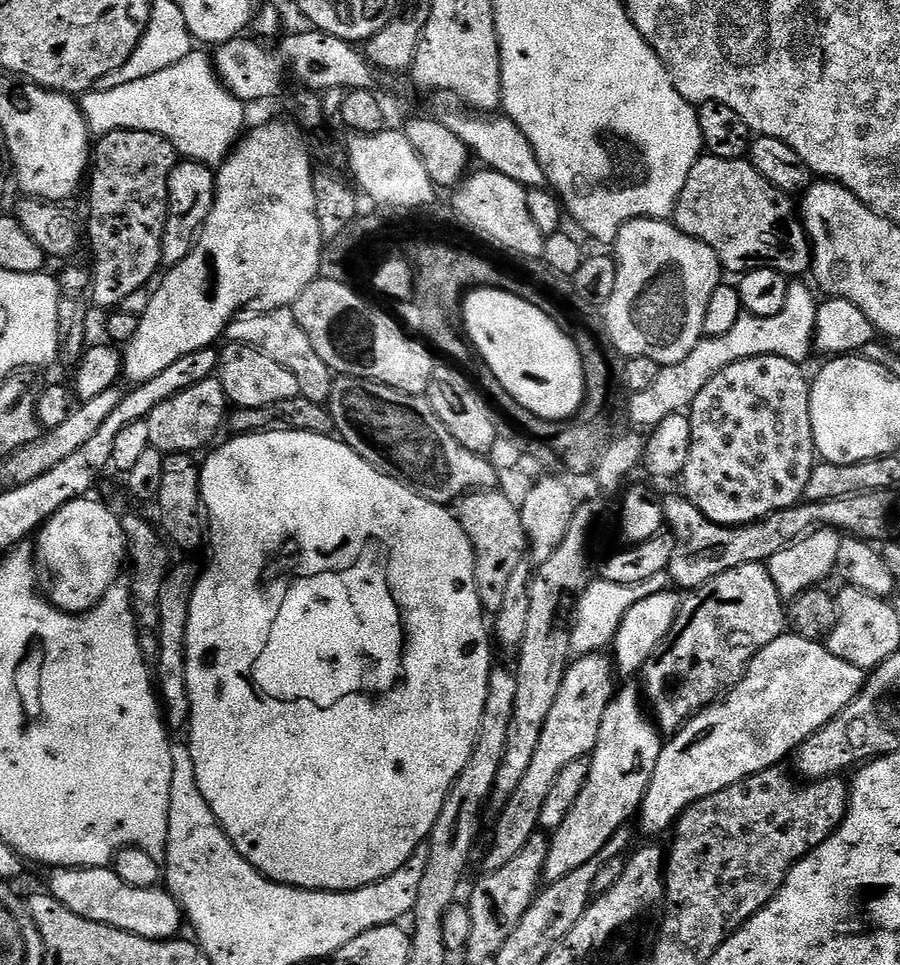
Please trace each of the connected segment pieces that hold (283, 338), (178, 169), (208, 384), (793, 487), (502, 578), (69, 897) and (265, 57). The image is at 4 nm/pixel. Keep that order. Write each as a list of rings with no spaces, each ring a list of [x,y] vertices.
[[[291,307],[256,311],[249,311],[230,321],[226,329],[227,339],[233,344],[248,344],[262,354],[274,358],[278,366],[286,366],[286,370],[290,370],[290,374],[298,378],[300,395],[310,398],[310,402],[327,405],[334,373],[326,366],[326,362],[322,362],[322,358],[318,358],[318,354],[314,354],[314,346],[310,346],[310,338],[306,338],[306,330],[298,326]]]
[[[181,159],[174,166],[168,183],[168,213],[166,230],[162,234],[161,265],[165,269],[174,267],[190,254],[196,238],[204,227],[206,218],[216,201],[216,172],[209,165],[193,160]]]
[[[218,379],[198,382],[198,386],[190,386],[190,390],[182,390],[182,394],[174,394],[174,398],[166,398],[150,410],[147,421],[150,426],[150,448],[173,456],[174,454],[203,453],[208,443],[225,427],[230,405],[222,390],[222,382]]]
[[[755,356],[726,366],[694,398],[688,421],[692,431],[690,458],[682,473],[682,495],[710,522],[722,526],[753,524],[771,512],[793,508],[804,500],[804,491],[818,462],[810,418],[812,386],[805,369],[781,356]]]
[[[481,490],[460,497],[454,512],[460,521],[466,538],[470,538],[474,550],[474,582],[480,605],[485,613],[495,614],[502,610],[510,577],[526,560],[528,535],[522,526],[520,505],[501,490]]]
[[[111,867],[107,868],[58,868],[51,873],[47,891],[62,906],[74,910],[90,922],[102,922],[123,932],[138,934],[151,940],[170,940],[181,935],[180,923],[186,917],[180,910],[180,903],[163,887],[139,888],[130,886],[118,878]]]
[[[307,30],[288,36],[277,48],[267,48],[267,43],[259,39],[247,40],[241,34],[234,40],[219,45],[214,52],[214,67],[226,91],[239,100],[268,100],[280,92],[284,84],[284,75],[289,72],[303,87],[319,94],[340,87],[345,90],[353,88],[371,89],[373,65],[364,59],[364,53],[355,43],[334,38],[334,34]]]

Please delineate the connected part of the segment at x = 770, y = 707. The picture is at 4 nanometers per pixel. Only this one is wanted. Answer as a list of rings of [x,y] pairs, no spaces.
[[[785,633],[763,648],[748,663],[743,678],[713,703],[693,716],[679,732],[661,747],[658,763],[651,776],[650,786],[638,809],[638,822],[648,836],[667,833],[681,813],[694,802],[721,792],[734,782],[747,780],[764,769],[777,767],[820,728],[857,697],[867,680],[865,669],[856,667],[830,654],[821,641],[804,639]]]

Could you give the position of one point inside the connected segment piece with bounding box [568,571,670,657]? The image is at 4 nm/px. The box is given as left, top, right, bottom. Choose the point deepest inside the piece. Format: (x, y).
(602, 605)

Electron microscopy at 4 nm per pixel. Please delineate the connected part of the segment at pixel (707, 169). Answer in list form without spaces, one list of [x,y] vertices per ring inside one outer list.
[[[707,154],[701,155],[690,170],[690,178],[686,178],[686,186],[682,186],[682,194],[676,199],[674,223],[682,234],[693,236],[696,240],[706,242],[714,254],[718,254],[720,267],[725,273],[743,274],[750,270],[765,268],[778,270],[789,278],[800,278],[812,266],[812,244],[808,240],[808,231],[804,229],[804,221],[800,219],[797,205],[792,204],[793,197],[789,193],[778,190],[746,158],[731,160]]]

